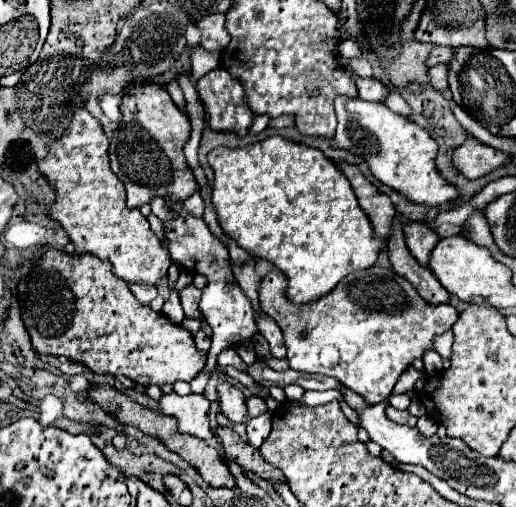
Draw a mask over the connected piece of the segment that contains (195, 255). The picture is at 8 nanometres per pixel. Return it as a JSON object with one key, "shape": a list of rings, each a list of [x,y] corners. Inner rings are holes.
{"shape":[[[165,199],[167,209],[171,209],[175,213],[173,219],[163,223],[163,231],[165,231],[165,241],[169,241],[169,253],[171,259],[177,263],[183,263],[183,267],[191,273],[201,273],[205,277],[209,277],[209,285],[203,289],[203,297],[199,303],[199,313],[203,315],[203,319],[211,325],[211,347],[208,352],[207,363],[201,371],[209,371],[215,363],[221,349],[249,341],[257,327],[255,327],[255,313],[251,309],[249,299],[245,297],[243,289],[233,281],[233,271],[229,265],[229,255],[227,255],[227,247],[221,245],[221,241],[209,231],[209,227],[203,219],[193,217],[191,213],[185,211],[183,203],[175,203]]]}

